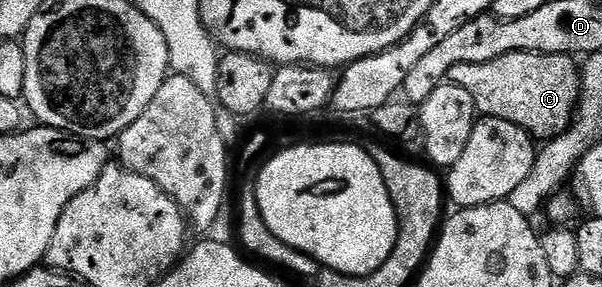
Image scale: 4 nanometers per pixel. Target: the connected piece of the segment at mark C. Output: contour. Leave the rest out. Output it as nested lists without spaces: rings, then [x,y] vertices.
[[[516,52],[500,56],[496,60],[488,60],[484,64],[456,64],[448,81],[468,91],[474,101],[474,109],[479,115],[508,120],[511,124],[524,128],[535,140],[549,140],[566,133],[579,109],[578,94],[583,93],[579,63],[569,54]]]

